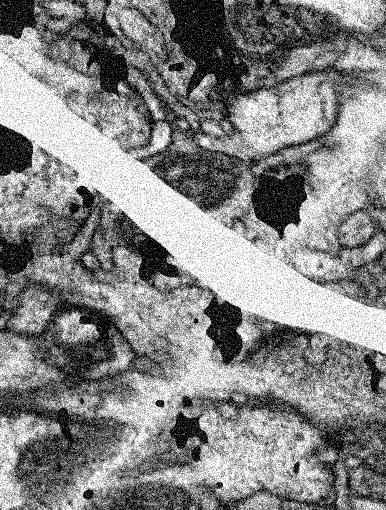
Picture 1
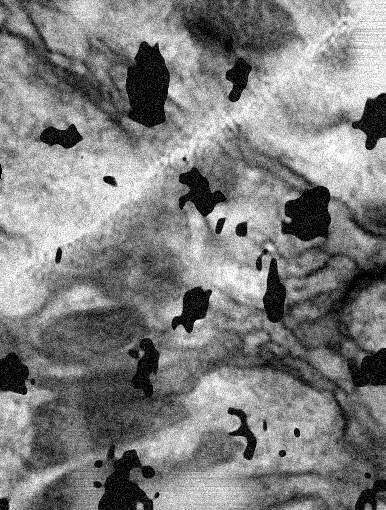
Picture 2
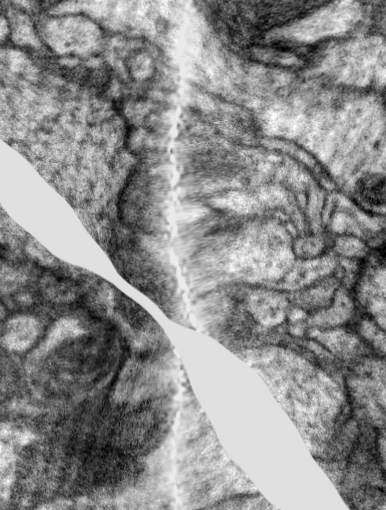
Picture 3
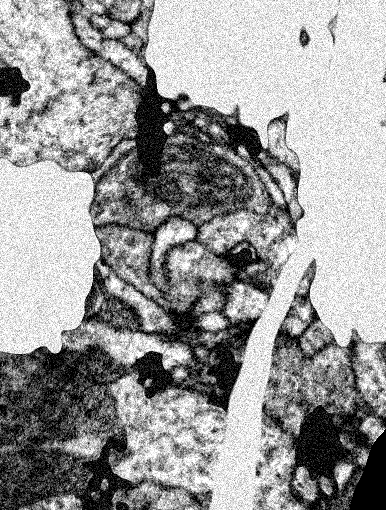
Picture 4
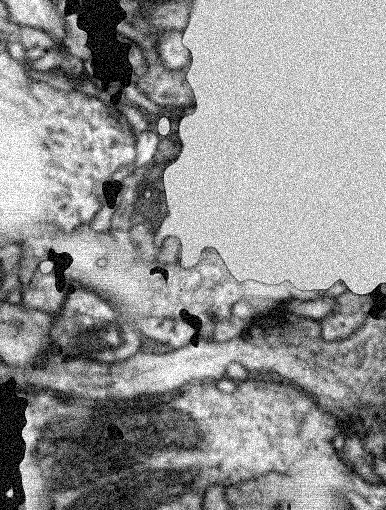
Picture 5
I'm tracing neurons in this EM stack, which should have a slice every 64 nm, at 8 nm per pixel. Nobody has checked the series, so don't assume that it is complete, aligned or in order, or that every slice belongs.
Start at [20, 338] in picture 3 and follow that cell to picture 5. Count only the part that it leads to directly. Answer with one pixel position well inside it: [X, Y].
[45, 292]

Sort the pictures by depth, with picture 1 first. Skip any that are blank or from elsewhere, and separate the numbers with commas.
1, 5, 4, 2, 3

